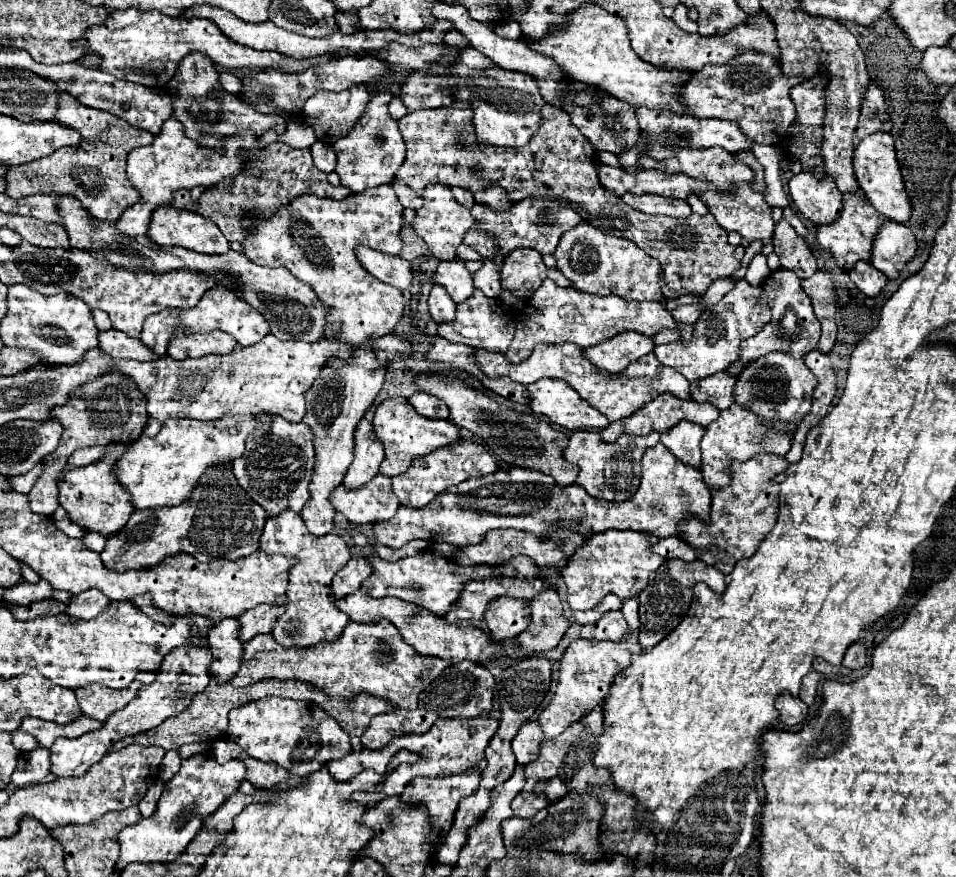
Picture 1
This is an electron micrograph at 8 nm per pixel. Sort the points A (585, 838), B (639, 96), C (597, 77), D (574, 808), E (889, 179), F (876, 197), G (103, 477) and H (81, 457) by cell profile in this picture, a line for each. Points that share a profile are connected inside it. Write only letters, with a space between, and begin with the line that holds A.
A D
B C
E F
G
H

